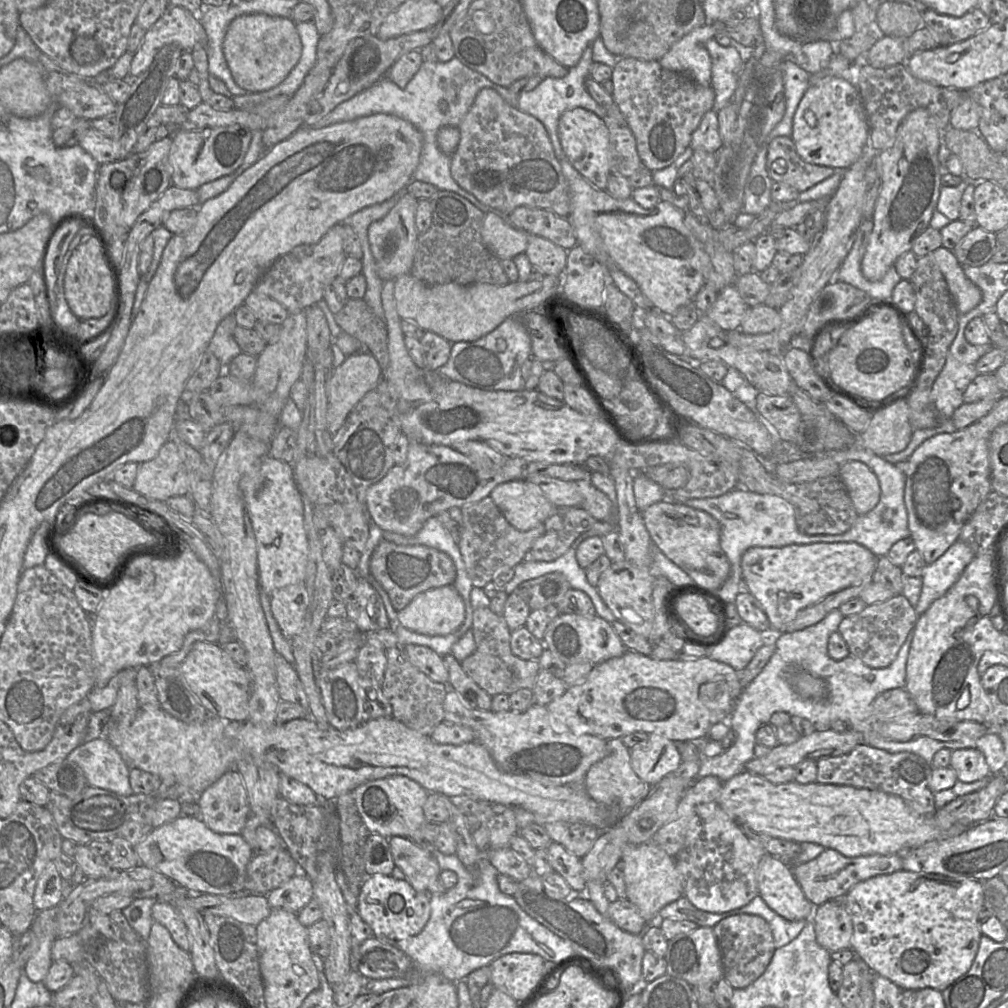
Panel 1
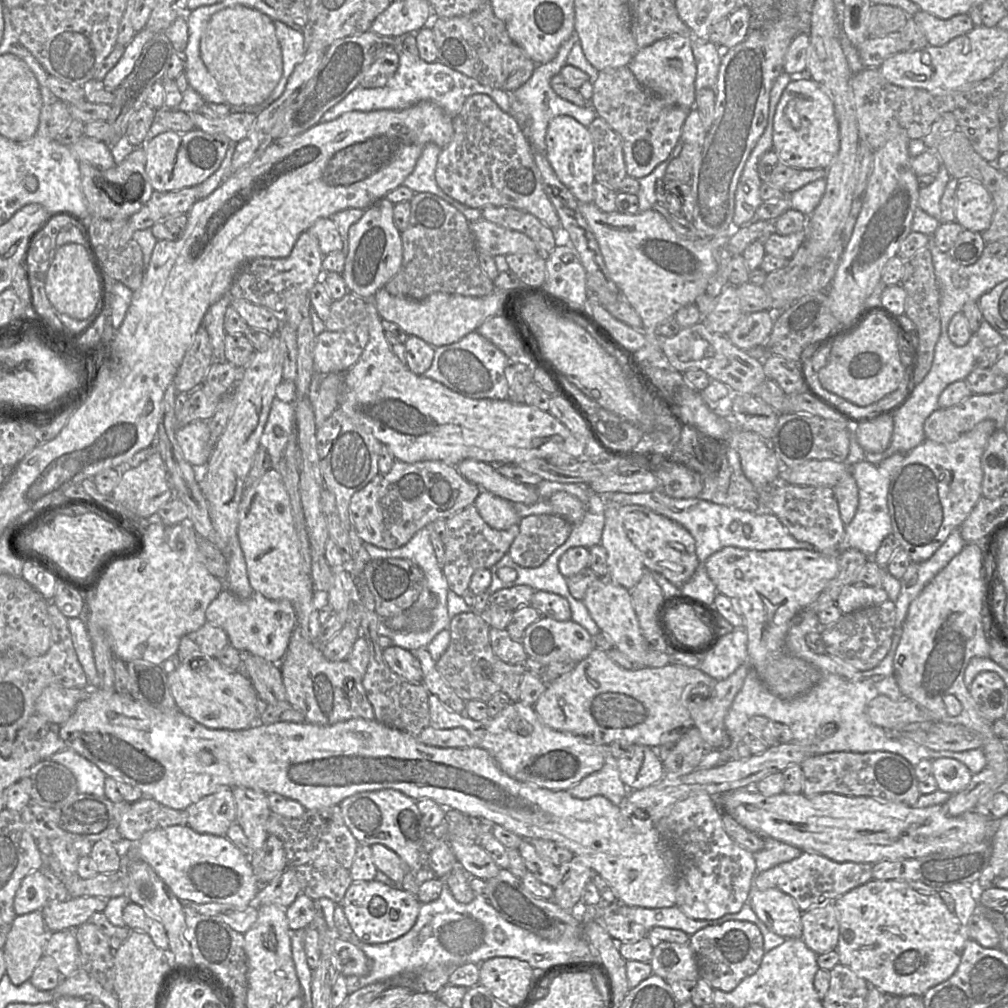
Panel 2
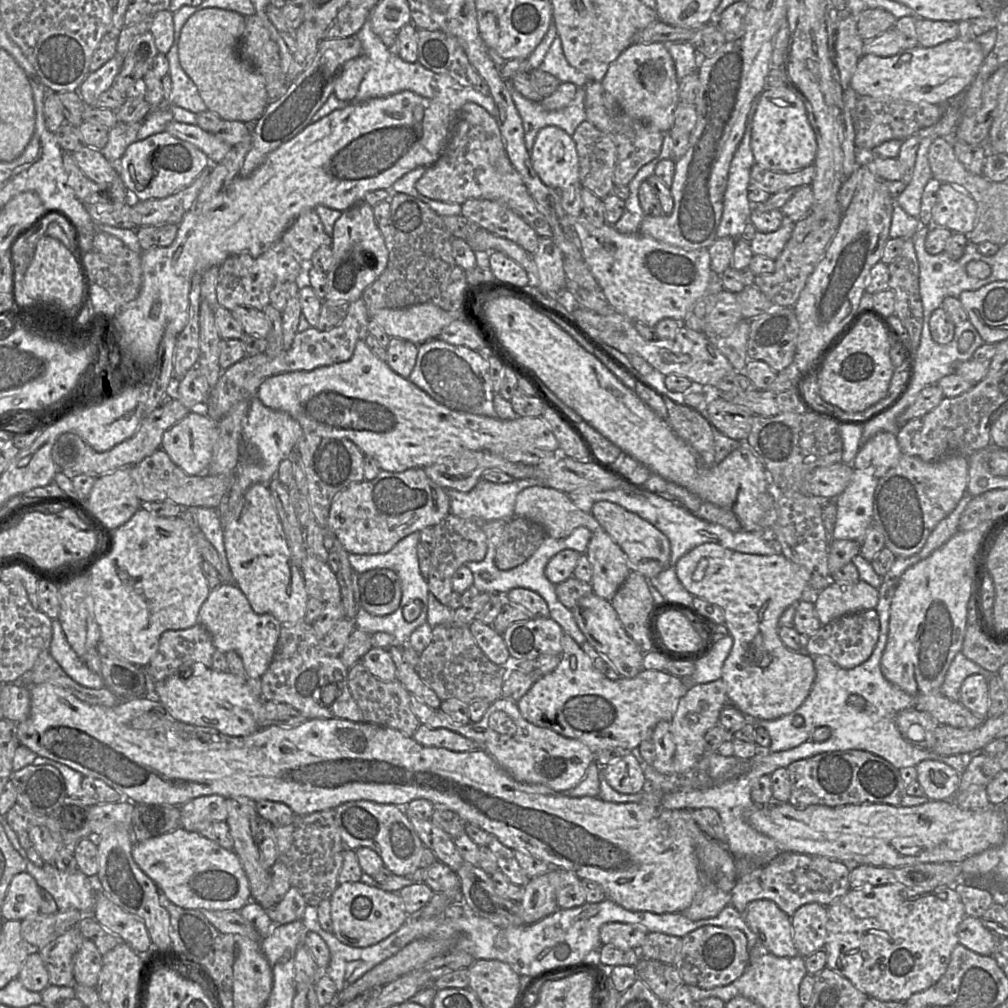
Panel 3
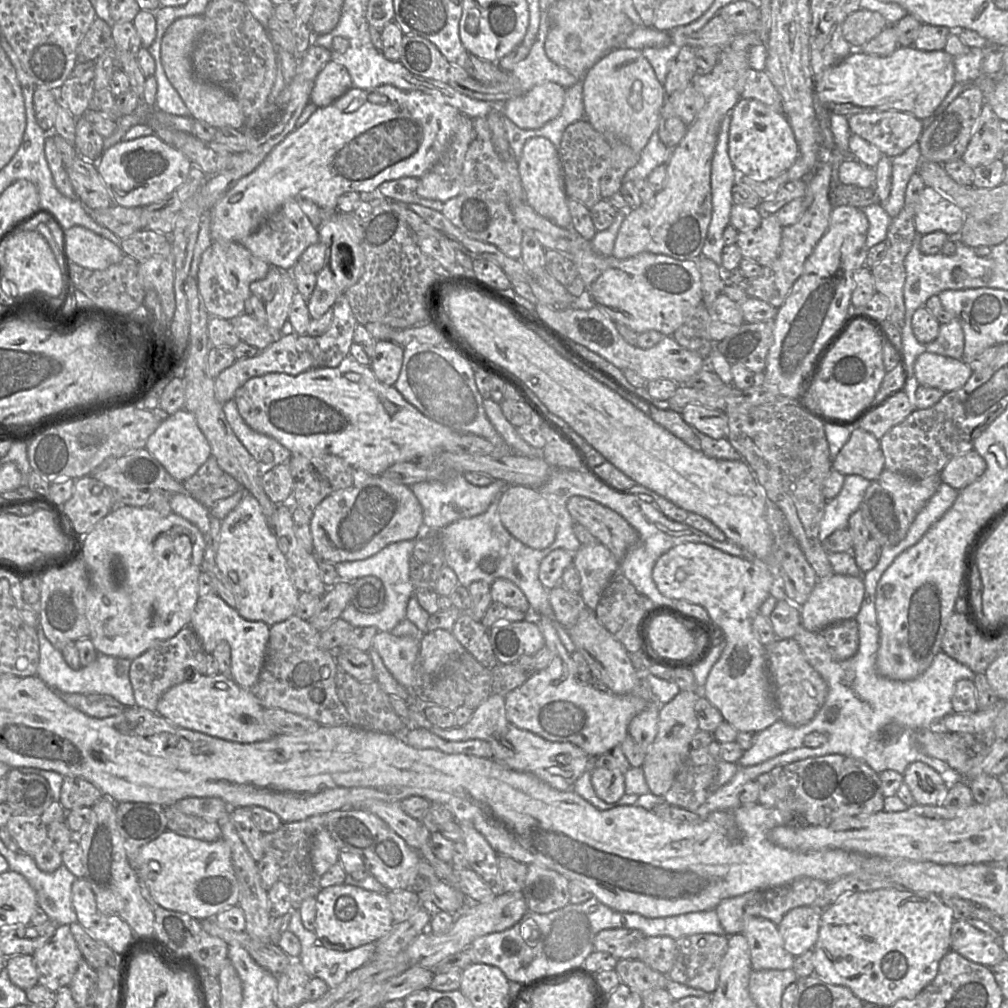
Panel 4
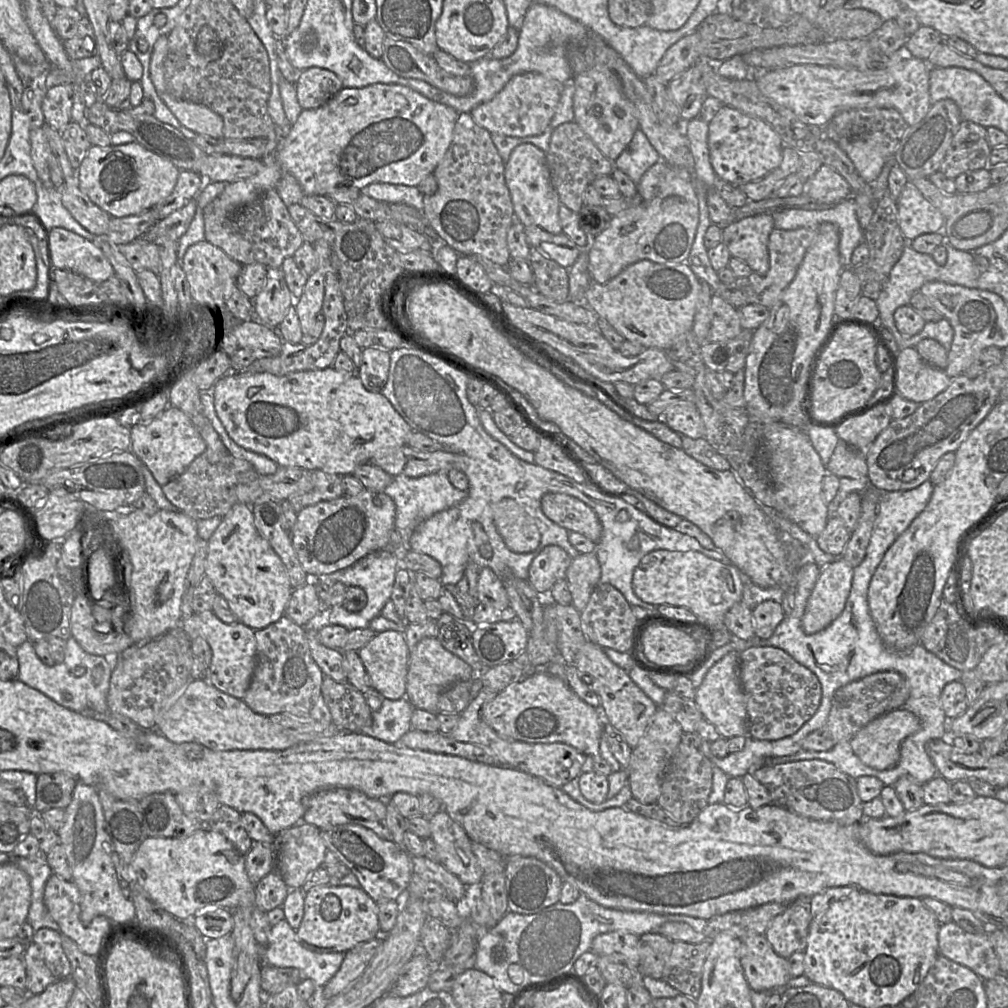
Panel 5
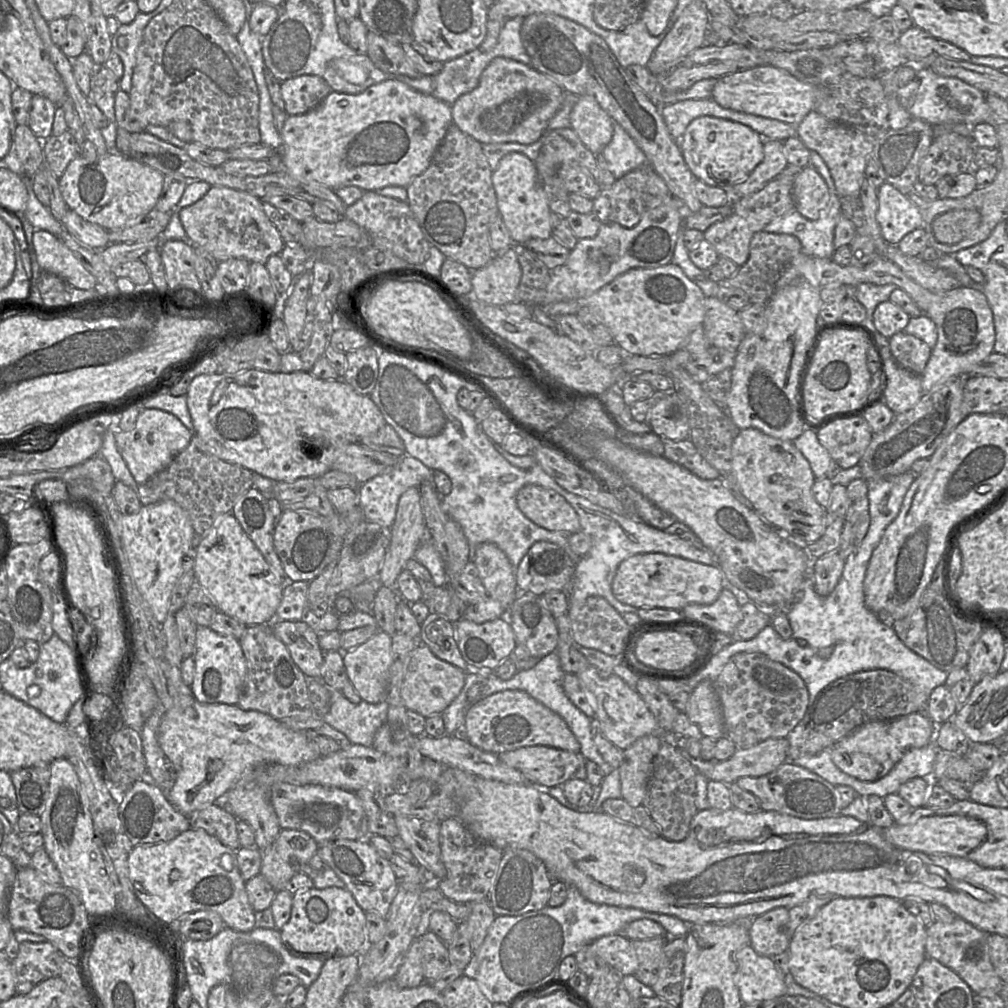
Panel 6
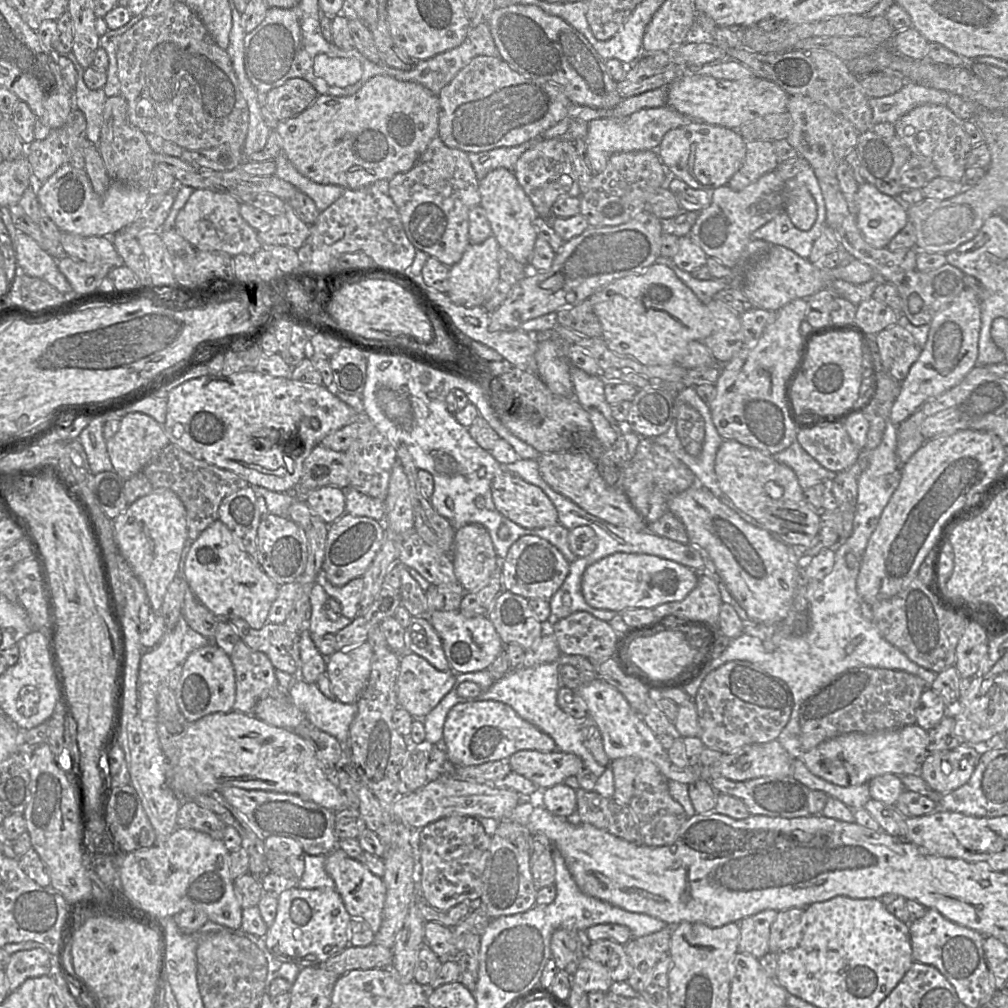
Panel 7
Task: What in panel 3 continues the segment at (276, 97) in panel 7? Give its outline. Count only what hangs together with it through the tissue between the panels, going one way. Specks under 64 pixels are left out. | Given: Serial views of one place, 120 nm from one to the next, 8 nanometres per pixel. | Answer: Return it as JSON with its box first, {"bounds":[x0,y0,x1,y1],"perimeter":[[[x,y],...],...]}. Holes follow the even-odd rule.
{"bounds":[332,55,370,101],"perimeter":[[[363,55],[347,61],[335,83],[332,95],[342,101],[352,101],[369,68],[370,59]]]}

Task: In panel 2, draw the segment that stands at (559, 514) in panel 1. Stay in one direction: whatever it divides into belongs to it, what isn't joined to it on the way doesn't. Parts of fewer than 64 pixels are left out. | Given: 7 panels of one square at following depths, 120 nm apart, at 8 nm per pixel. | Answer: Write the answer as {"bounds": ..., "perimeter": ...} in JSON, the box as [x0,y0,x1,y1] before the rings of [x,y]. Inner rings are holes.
{"bounds":[508,514,573,568],"perimeter":[[[554,514],[528,515],[517,524],[519,532],[508,555],[519,566],[536,568],[569,537],[573,526]]]}

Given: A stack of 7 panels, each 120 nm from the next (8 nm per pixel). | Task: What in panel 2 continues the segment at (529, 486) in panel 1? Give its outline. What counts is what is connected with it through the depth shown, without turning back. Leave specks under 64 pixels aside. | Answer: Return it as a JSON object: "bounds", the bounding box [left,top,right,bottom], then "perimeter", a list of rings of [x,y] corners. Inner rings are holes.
{"bounds":[473,491,520,530],"perimeter":[[[482,491],[473,503],[483,520],[491,527],[505,530],[520,521],[514,503],[491,492]]]}

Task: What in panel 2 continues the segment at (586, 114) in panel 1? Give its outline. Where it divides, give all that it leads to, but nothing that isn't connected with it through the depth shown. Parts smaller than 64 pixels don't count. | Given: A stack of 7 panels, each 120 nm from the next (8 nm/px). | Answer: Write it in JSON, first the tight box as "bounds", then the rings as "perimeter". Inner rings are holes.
{"bounds":[545,115,594,203],"perimeter":[[[568,115],[551,119],[546,133],[545,157],[558,179],[571,191],[579,203],[593,201],[594,191],[594,146],[587,126]]]}

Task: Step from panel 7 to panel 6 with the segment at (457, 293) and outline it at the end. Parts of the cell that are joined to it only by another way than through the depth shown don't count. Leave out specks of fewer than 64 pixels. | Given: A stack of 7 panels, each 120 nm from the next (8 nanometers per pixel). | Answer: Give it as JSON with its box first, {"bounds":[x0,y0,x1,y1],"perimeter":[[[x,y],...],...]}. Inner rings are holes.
{"bounds":[471,248,522,307],"perimeter":[[[513,248],[472,271],[471,293],[476,300],[498,307],[514,302],[522,272]]]}

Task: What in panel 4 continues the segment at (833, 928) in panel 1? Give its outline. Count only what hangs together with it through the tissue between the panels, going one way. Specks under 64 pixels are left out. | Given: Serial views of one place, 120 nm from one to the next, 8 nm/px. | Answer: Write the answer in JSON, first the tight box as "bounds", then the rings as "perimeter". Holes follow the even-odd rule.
{"bounds":[777,906,823,957],"perimeter":[[[798,906],[789,910],[777,925],[784,948],[797,957],[813,949],[819,934],[823,909]]]}

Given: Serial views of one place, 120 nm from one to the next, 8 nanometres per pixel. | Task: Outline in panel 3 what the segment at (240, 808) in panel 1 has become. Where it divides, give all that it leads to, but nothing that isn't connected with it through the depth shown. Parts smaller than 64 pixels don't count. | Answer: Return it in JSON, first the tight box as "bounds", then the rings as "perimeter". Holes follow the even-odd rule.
{"bounds":[179,794,228,832],"perimeter":[[[217,794],[196,797],[179,810],[181,827],[192,832],[197,832],[197,824],[226,821],[228,815],[227,799]]]}

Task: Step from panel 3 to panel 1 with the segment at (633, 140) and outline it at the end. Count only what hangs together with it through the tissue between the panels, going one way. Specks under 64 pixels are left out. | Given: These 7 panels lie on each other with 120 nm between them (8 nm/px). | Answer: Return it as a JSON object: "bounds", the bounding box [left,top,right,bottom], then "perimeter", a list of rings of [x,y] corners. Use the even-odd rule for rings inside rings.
{"bounds":[610,58,715,172],"perimeter":[[[618,58],[617,63],[612,66],[610,80],[613,85],[612,97],[635,137],[642,166],[653,172],[672,164],[686,148],[690,147],[693,132],[704,114],[714,107],[715,92],[710,86],[701,86],[687,76],[664,69],[658,61]]]}

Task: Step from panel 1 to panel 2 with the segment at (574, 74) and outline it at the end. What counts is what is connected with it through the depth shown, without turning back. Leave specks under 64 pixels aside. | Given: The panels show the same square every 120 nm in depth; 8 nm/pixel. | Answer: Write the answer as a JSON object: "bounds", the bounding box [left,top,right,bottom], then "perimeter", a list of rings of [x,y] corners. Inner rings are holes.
{"bounds":[512,32,597,154],"perimeter":[[[573,32],[571,37],[561,44],[557,54],[552,60],[546,63],[537,64],[533,69],[531,77],[521,87],[512,92],[514,97],[524,106],[529,114],[529,130],[527,131],[527,138],[535,152],[545,154],[546,133],[549,122],[554,117],[558,115],[568,115],[584,126],[588,126],[597,117],[596,112],[590,104],[584,106],[576,105],[559,97],[551,87],[551,79],[566,65],[567,56],[571,48],[577,42],[578,38]]]}

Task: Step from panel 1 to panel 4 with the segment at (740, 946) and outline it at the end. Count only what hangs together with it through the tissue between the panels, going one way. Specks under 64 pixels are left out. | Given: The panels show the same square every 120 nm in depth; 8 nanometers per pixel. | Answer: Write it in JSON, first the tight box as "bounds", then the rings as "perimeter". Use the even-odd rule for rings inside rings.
{"bounds":[668,934,728,993],"perimeter":[[[694,934],[675,940],[675,959],[668,972],[669,980],[713,993],[717,987],[719,968],[728,947],[726,934]]]}

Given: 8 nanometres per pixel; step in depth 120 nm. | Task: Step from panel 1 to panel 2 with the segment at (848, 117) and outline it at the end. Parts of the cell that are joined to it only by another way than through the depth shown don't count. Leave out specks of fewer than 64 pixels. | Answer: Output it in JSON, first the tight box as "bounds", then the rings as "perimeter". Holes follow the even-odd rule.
{"bounds":[771,79,840,169],"perimeter":[[[792,79],[776,105],[772,122],[771,149],[784,165],[800,169],[828,169],[835,160],[840,148],[840,136],[834,104],[814,80]]]}

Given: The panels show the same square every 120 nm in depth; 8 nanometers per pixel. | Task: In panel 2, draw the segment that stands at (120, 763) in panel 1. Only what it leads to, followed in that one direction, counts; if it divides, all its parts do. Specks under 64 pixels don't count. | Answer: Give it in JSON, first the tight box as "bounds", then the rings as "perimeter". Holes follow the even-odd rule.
{"bounds":[49,749,107,795],"perimeter":[[[70,749],[54,753],[49,760],[67,767],[75,776],[79,794],[104,795],[107,776],[94,763]]]}

